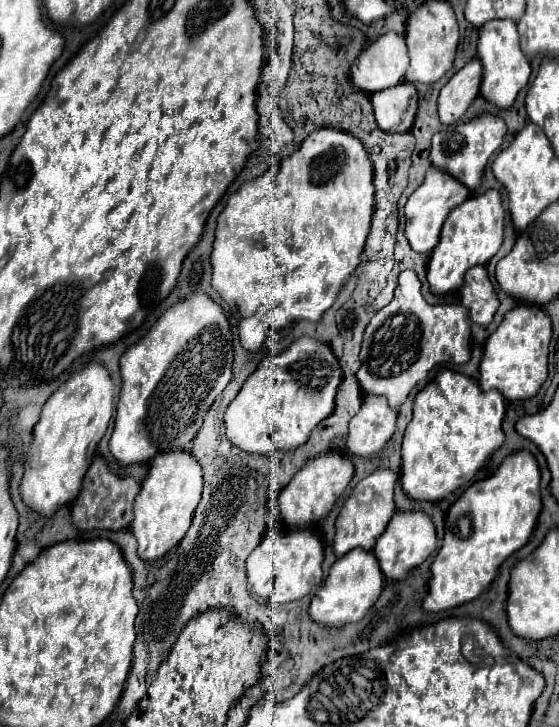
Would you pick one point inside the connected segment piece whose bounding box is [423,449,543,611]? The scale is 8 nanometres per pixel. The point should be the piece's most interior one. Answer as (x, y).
(493, 518)

